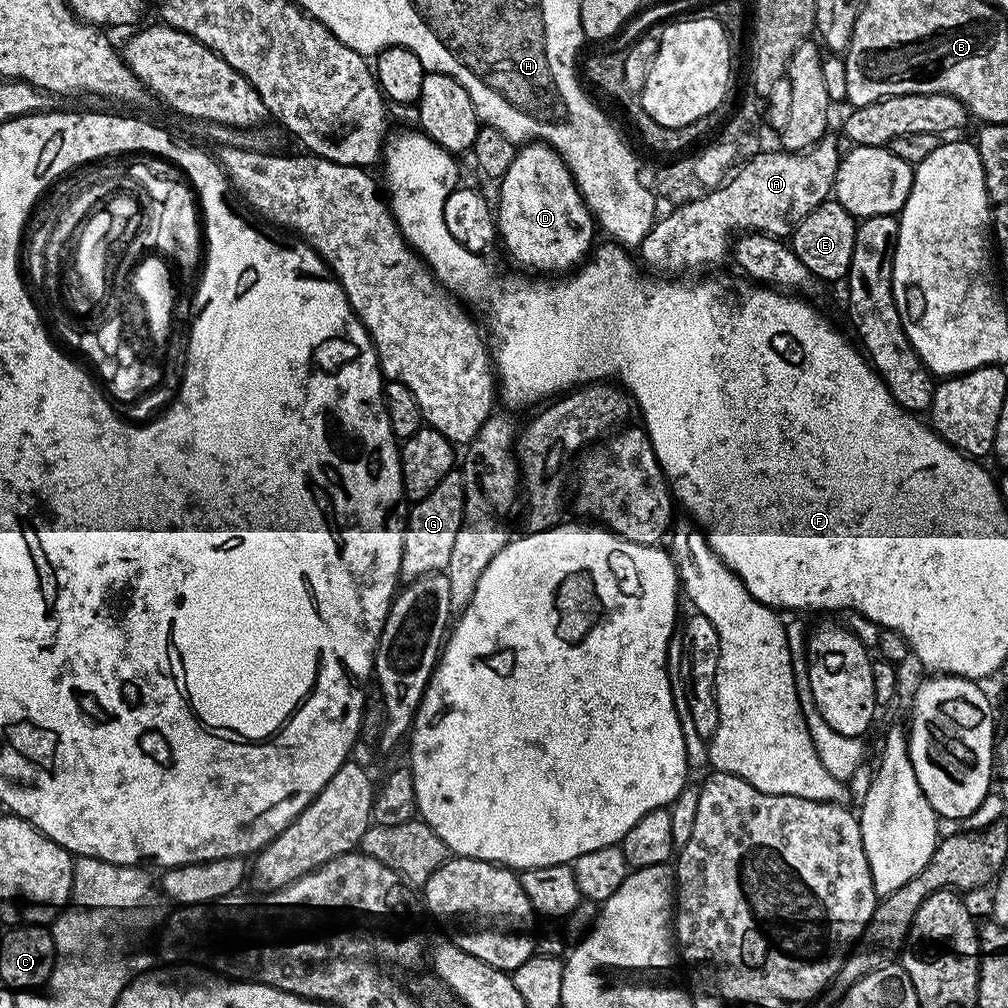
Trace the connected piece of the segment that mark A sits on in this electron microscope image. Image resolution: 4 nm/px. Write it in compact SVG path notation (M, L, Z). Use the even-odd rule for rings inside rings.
M832 132L825 133L819 142L806 152L785 152L762 150L747 160L724 182L723 185L703 193L702 197L693 197L691 202L673 207L670 214L664 218L659 217L651 230L644 236L643 242L638 246L639 259L649 271L664 276L680 276L683 274L696 274L698 270L710 270L716 264L722 263L727 254L729 257L732 230L737 232L756 231L777 238L789 237L796 225L816 209L824 200L829 199L837 176L836 154L839 137Z

